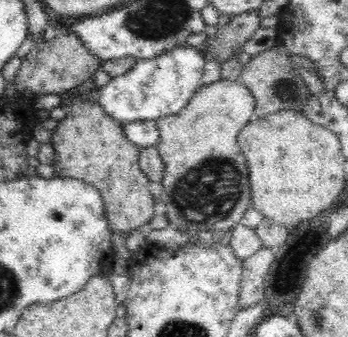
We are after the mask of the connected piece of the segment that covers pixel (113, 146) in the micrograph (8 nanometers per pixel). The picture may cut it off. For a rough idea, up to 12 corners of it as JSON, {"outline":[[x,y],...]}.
{"outline":[[75,95],[52,131],[54,176],[99,189],[108,227],[155,216],[140,148]]}

